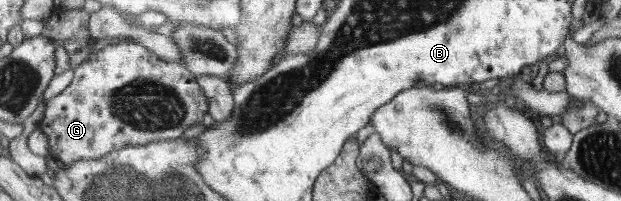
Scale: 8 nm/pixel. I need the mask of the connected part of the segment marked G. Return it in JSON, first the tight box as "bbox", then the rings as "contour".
{"bbox":[38,39,210,165],"contour":[[[124,39],[119,43],[106,46],[102,50],[90,53],[88,59],[80,63],[74,69],[74,77],[68,87],[60,94],[52,97],[45,103],[45,117],[39,122],[38,128],[48,135],[51,157],[68,165],[80,160],[96,160],[100,156],[108,155],[112,152],[121,150],[129,145],[151,144],[159,141],[180,139],[180,136],[194,124],[201,124],[204,116],[209,115],[210,100],[206,96],[205,90],[200,86],[197,76],[186,66],[178,62],[165,61],[159,54],[152,49],[146,48],[140,42]]]}

